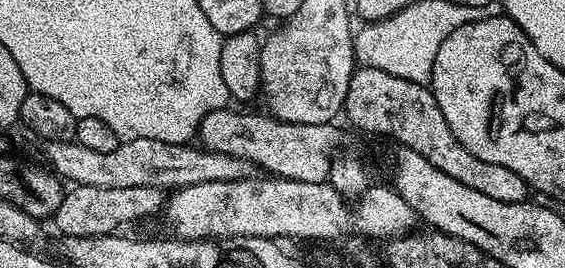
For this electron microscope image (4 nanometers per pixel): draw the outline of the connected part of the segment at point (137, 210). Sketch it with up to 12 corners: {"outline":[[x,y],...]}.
{"outline":[[73,185],[51,219],[62,236],[111,235],[162,210],[160,187]]}

